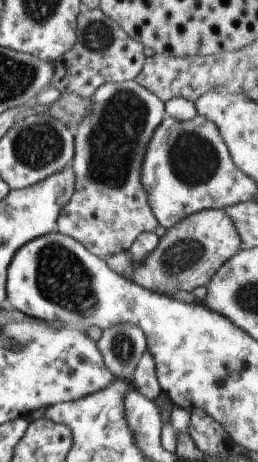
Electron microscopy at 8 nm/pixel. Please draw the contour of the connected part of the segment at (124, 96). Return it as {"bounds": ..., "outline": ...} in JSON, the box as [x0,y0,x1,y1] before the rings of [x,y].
{"bounds":[56,79,165,258],"outline":[[[136,79],[121,83],[104,83],[91,97],[92,110],[78,125],[74,136],[74,156],[71,161],[76,175],[74,192],[61,210],[56,224],[58,232],[76,239],[87,251],[100,258],[119,252],[129,252],[133,242],[143,232],[154,232],[159,226],[151,211],[146,189],[140,180],[142,161],[148,141],[165,119],[164,103]]]}

